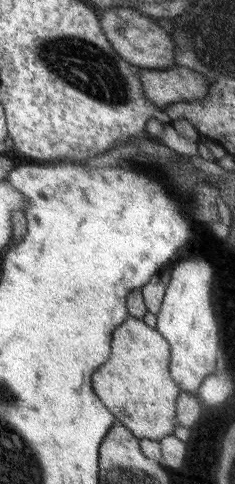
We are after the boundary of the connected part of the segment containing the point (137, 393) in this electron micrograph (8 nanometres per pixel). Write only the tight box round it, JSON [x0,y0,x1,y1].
[92,316,179,441]

